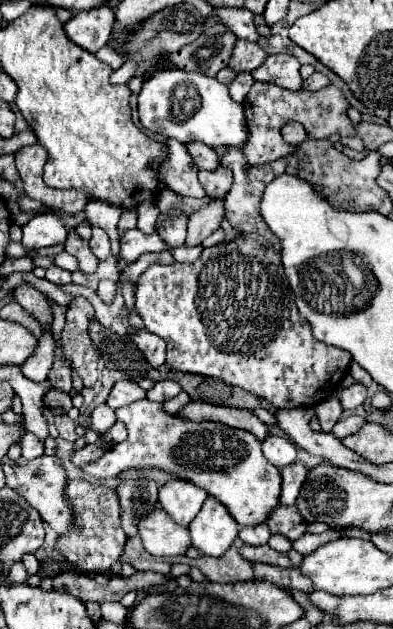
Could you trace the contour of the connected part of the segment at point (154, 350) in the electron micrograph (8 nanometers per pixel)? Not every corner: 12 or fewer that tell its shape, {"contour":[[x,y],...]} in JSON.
{"contour":[[147,330],[133,332],[131,340],[153,368],[165,364],[165,344]]}

